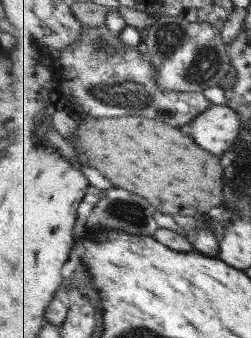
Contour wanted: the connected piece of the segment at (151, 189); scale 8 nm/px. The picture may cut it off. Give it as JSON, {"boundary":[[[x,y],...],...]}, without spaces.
{"boundary":[[[86,115],[77,122],[79,152],[87,158],[90,167],[111,180],[115,187],[125,186],[127,190],[149,198],[149,202],[165,214],[199,216],[208,214],[215,206],[225,206],[225,168],[221,168],[217,156],[199,148],[197,142],[185,136],[179,128],[139,116],[97,120]]]}

